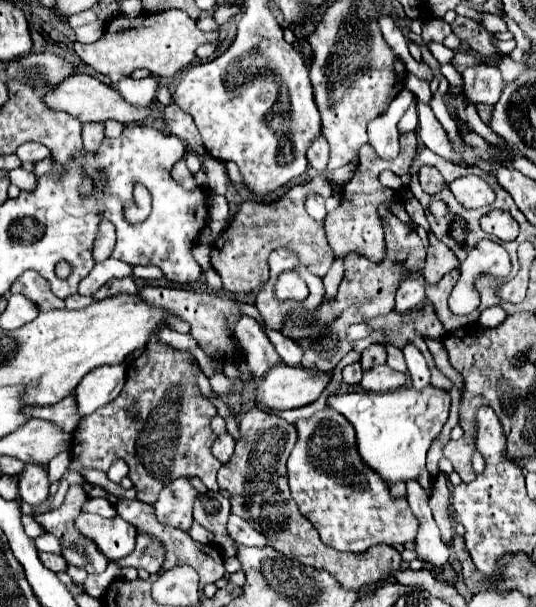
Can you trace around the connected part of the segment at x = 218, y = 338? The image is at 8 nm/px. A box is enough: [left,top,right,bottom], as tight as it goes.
[138,287,240,359]

